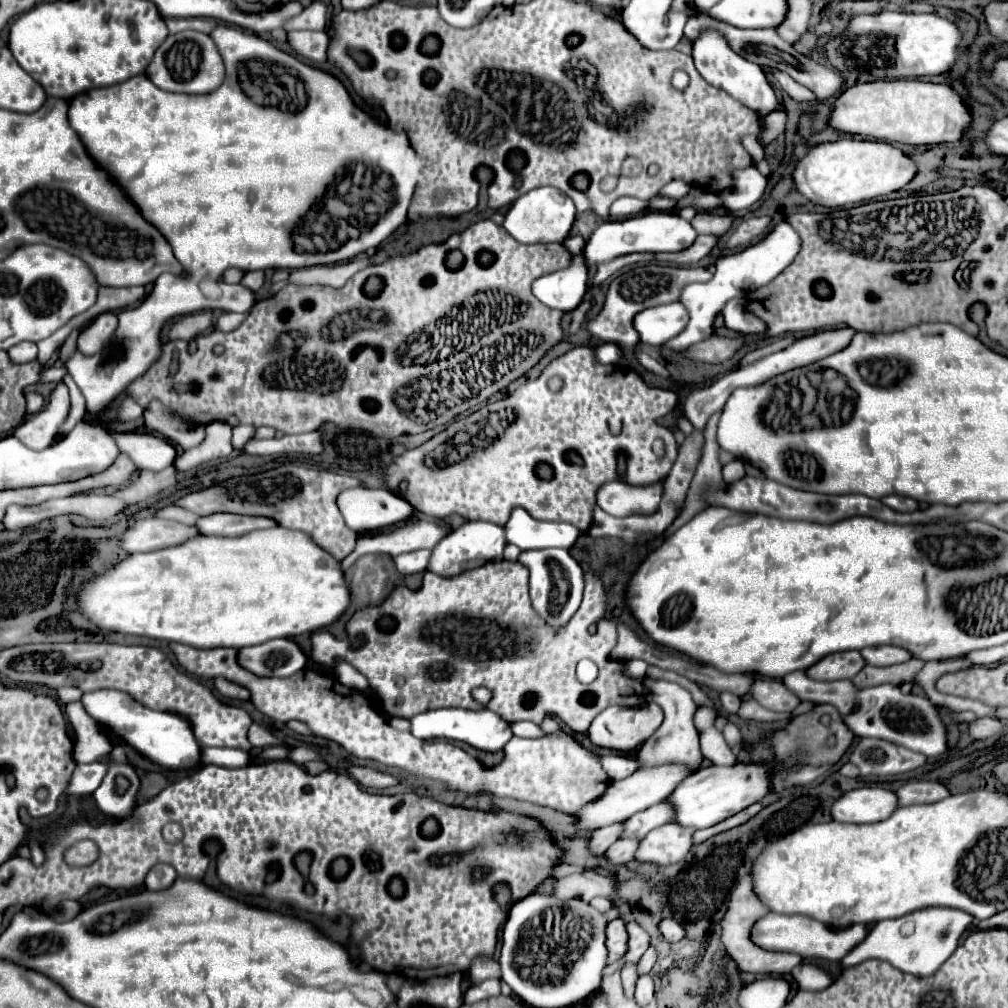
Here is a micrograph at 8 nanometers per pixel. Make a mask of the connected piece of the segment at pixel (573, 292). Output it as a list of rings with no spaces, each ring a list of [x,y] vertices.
[[[573,255],[569,267],[535,279],[531,289],[533,295],[551,309],[575,309],[587,289],[587,265],[583,255]]]

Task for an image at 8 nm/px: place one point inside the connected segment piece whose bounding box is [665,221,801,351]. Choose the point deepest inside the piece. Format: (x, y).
(753, 267)

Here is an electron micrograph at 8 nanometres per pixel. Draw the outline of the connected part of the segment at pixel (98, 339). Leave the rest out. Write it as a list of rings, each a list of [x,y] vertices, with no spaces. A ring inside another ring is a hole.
[[[103,313],[103,315],[95,317],[81,331],[81,335],[77,339],[77,349],[87,357],[95,355],[113,339],[115,331],[117,331],[117,315],[115,313]]]

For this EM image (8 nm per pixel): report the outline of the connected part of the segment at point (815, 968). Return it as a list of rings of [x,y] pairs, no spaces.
[[[813,963],[797,965],[791,975],[801,989],[809,989],[809,991],[821,991],[833,983],[833,977],[821,965],[813,965]]]

